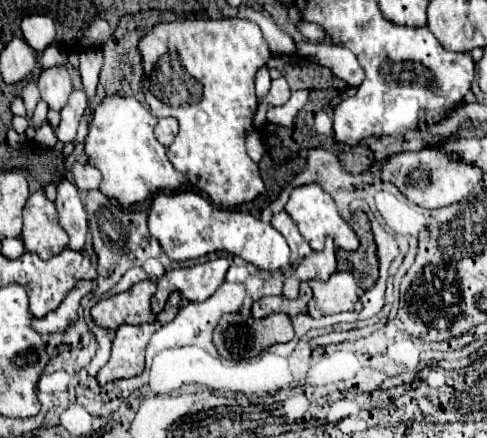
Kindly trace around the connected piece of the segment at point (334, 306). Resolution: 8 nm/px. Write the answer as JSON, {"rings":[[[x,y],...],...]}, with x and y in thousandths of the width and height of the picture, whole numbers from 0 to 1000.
{"rings":[[[690,621],[669,644],[632,644],[645,676],[632,689],[632,717],[657,726],[694,712],[739,712],[743,694],[735,680],[735,648],[719,621]]]}

